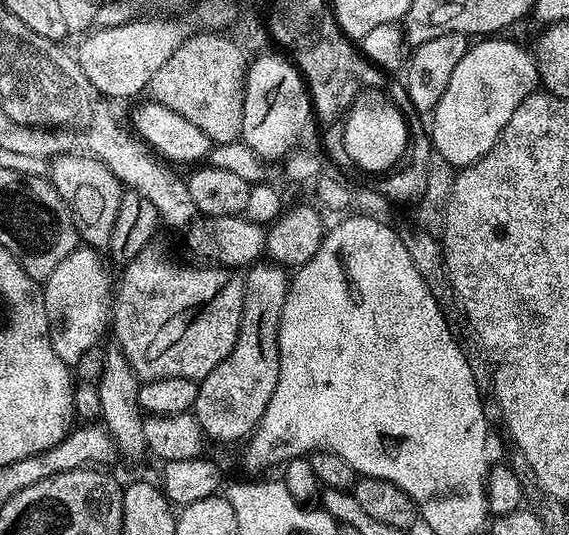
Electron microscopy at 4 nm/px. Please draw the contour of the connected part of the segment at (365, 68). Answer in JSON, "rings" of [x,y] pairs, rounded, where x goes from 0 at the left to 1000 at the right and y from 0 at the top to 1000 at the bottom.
{"rings":[[[571,39],[550,77],[550,88],[538,86],[520,97],[518,123],[543,166],[543,189],[554,222],[587,222],[585,215],[601,219],[603,204],[622,196],[640,163],[650,163],[656,168],[650,172],[663,174],[675,159],[678,135],[663,120],[649,116],[622,75],[599,64],[599,49],[591,39]]]}

